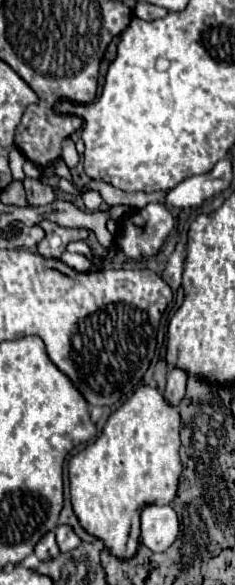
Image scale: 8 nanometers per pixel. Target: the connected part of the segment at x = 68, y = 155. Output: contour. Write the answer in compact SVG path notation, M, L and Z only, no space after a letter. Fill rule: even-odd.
M66 138L62 142L62 160L68 164L68 168L74 168L78 164L78 152L76 152L76 146L70 138Z

